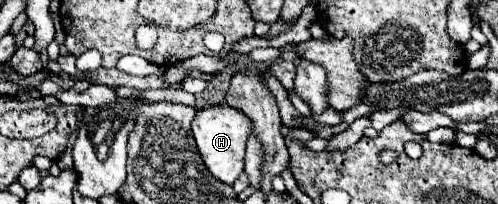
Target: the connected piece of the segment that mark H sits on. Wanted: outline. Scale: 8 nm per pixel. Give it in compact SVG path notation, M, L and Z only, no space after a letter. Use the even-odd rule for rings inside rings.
M228 104L204 106L196 112L196 118L192 120L192 134L206 168L210 168L214 178L220 178L226 184L234 184L238 174L244 170L244 152L250 132L252 132L250 118L242 110L232 108Z

